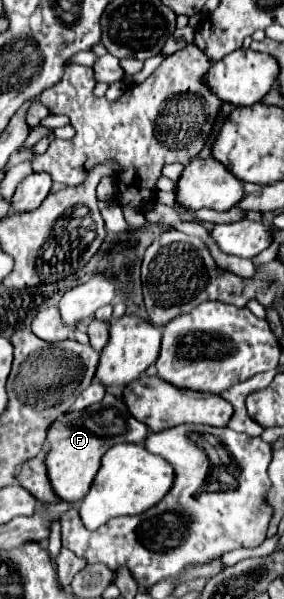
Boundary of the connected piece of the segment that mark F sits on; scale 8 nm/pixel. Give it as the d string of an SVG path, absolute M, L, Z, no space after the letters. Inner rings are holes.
M105 393L101 403L95 403L83 411L65 413L63 417L55 419L47 431L43 457L55 497L67 497L69 501L81 499L87 487L91 487L91 481L99 469L101 455L117 443L143 443L147 433L147 425L135 421L123 401L111 393Z

